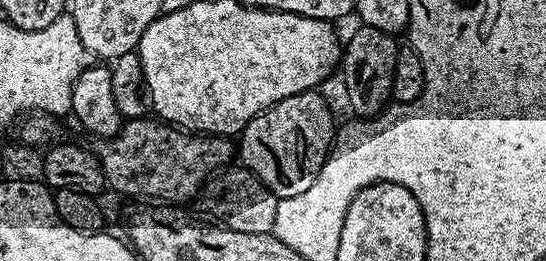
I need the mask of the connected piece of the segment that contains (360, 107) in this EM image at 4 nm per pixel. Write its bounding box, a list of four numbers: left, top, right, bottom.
[341,25,400,120]

